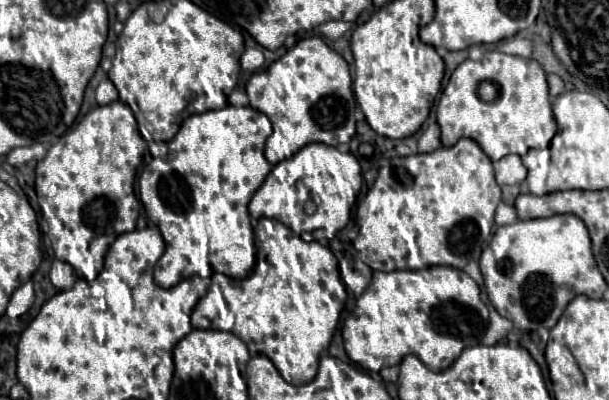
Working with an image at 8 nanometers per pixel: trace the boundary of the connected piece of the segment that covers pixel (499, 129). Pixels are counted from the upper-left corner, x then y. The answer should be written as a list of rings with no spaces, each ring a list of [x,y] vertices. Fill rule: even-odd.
[[[498,50],[486,52],[480,62],[468,58],[454,70],[441,91],[436,114],[442,146],[454,146],[460,138],[472,138],[492,160],[500,160],[506,154],[524,154],[532,148],[548,148],[556,134],[542,66],[532,58],[510,56]],[[484,82],[494,88],[492,94],[484,92]]]

